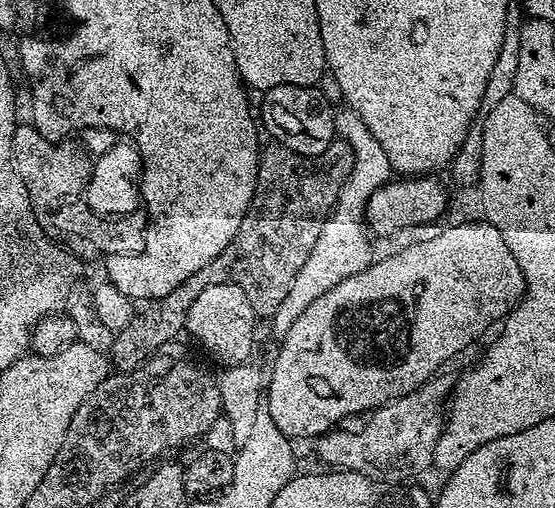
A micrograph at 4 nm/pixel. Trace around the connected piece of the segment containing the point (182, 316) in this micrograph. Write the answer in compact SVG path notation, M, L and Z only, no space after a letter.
M340 139L333 140L327 151L319 151L319 155L310 157L299 155L285 145L269 143L266 149L264 146L257 162L253 203L245 212L231 243L219 256L211 259L207 267L199 267L191 279L175 287L175 291L148 302L142 313L141 310L134 312L131 323L113 335L113 346L108 352L112 368L118 373L135 371L168 341L178 340L186 328L192 303L207 287L216 284L239 287L247 295L258 318L271 318L282 306L295 277L318 242L320 232L351 175L353 163L352 147Z

